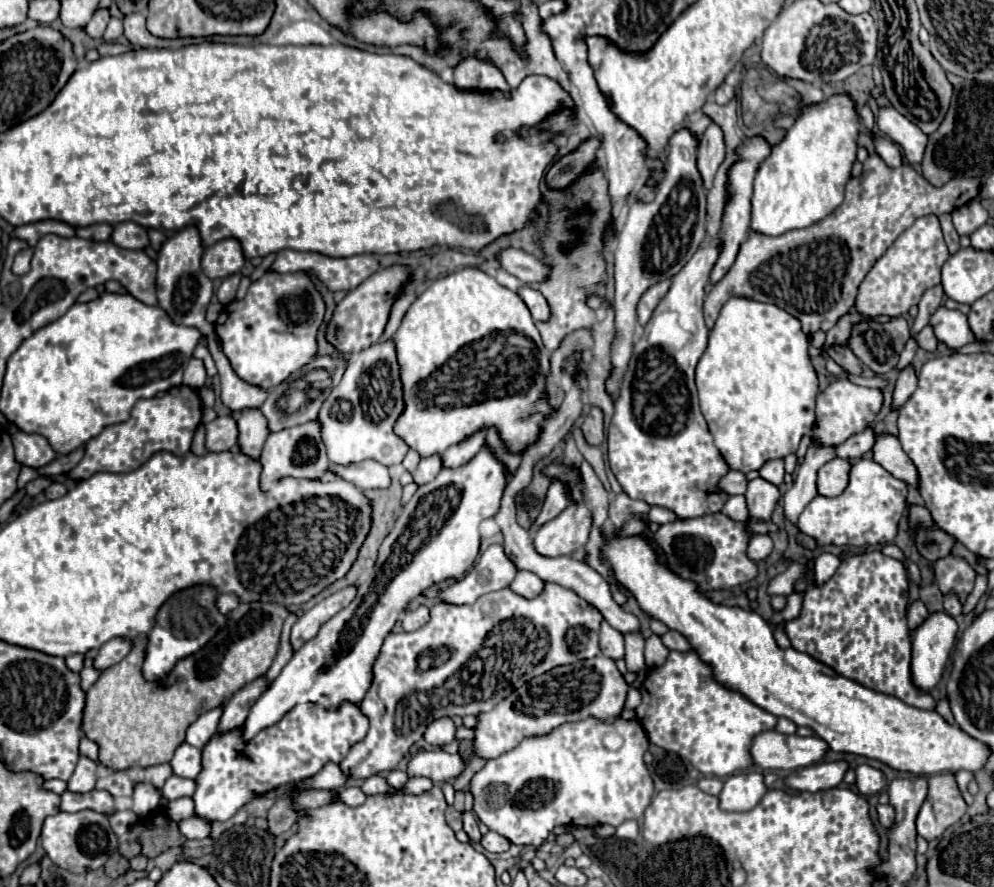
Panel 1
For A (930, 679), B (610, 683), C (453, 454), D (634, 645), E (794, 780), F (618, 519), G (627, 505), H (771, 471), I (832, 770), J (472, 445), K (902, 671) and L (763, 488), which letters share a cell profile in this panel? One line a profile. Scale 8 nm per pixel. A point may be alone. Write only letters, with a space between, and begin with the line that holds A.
A
B
C J
D
E I
F G
H
K
L

